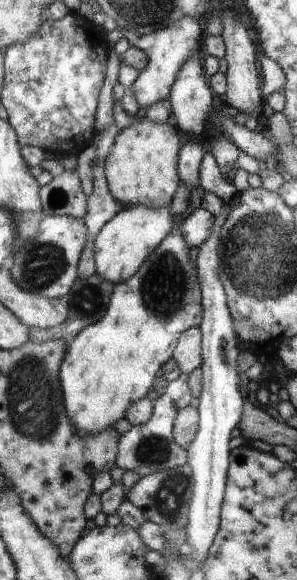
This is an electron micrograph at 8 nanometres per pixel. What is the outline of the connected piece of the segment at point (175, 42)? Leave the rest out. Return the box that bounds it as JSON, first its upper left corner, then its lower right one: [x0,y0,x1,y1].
[122,17,201,109]

